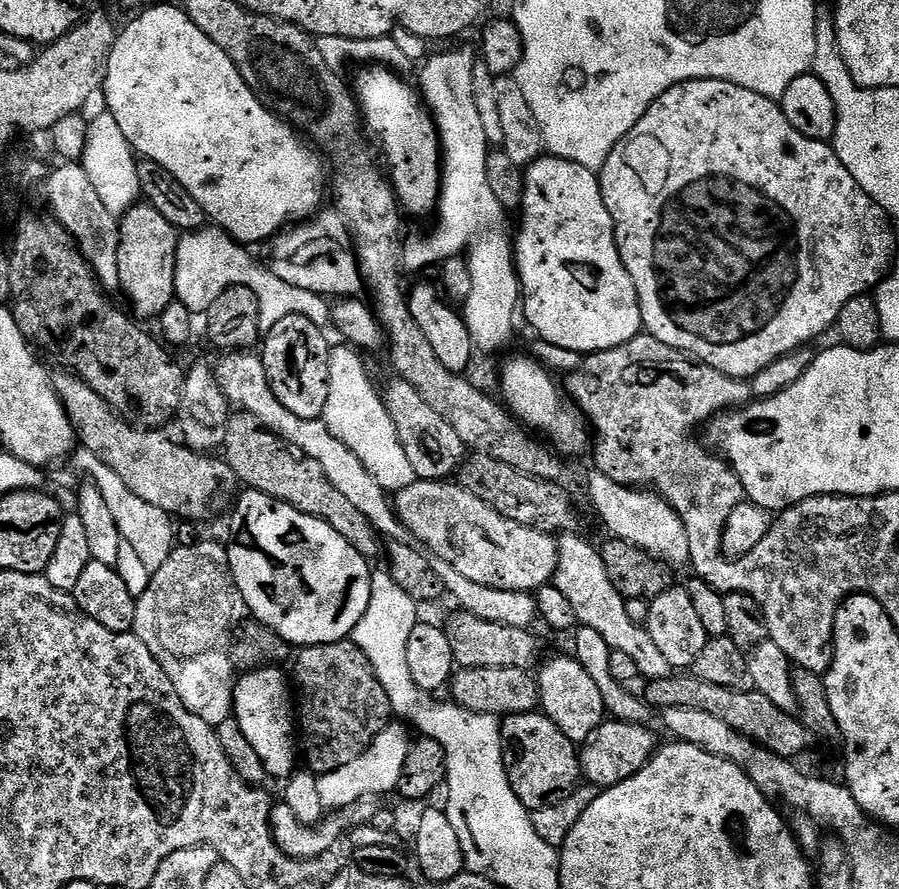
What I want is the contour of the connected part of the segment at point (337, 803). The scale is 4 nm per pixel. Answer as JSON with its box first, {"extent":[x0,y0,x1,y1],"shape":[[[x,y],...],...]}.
{"extent":[318,722,410,810],"shape":[[[392,722],[374,738],[372,745],[362,754],[362,758],[341,766],[330,774],[319,777],[318,795],[321,796],[325,809],[339,810],[356,804],[359,800],[381,798],[387,792],[395,793],[400,786],[402,766],[406,766],[406,754],[410,743],[409,729],[403,723]]]}

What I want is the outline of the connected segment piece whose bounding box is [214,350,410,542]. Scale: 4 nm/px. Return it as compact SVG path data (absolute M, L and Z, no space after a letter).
M232 350L221 355L217 364L214 364L216 381L222 386L229 405L233 409L254 414L264 423L264 426L275 432L281 440L287 442L297 452L314 458L322 470L326 470L326 478L334 482L335 488L340 491L358 510L370 518L381 537L392 542L404 542L409 539L409 532L402 521L396 517L393 497L378 482L374 482L374 474L366 470L366 466L358 460L358 454L350 450L324 425L323 419L307 420L298 418L298 414L290 414L278 398L274 398L274 390L270 390L263 359L252 350Z

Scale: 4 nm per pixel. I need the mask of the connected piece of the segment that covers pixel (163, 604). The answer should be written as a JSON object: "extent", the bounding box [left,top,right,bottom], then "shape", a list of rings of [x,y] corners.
{"extent":[134,538,248,726],"shape":[[[206,538],[198,546],[174,547],[166,564],[151,573],[146,592],[137,599],[134,635],[144,643],[146,650],[150,650],[150,654],[154,654],[158,666],[166,670],[166,678],[174,682],[174,690],[178,690],[178,698],[182,698],[186,710],[198,714],[202,722],[215,726],[233,715],[232,695],[238,673],[232,665],[232,637],[236,627],[244,623],[248,615],[242,590],[238,590],[230,570],[227,547],[223,543],[215,544],[212,538]]]}

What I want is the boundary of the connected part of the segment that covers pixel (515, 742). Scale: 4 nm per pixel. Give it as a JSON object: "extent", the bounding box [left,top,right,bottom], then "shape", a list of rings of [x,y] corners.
{"extent":[501,711,582,810],"shape":[[[539,711],[503,717],[501,732],[504,738],[504,765],[510,778],[514,794],[529,810],[554,806],[582,783],[580,753],[558,726],[548,716]]]}

